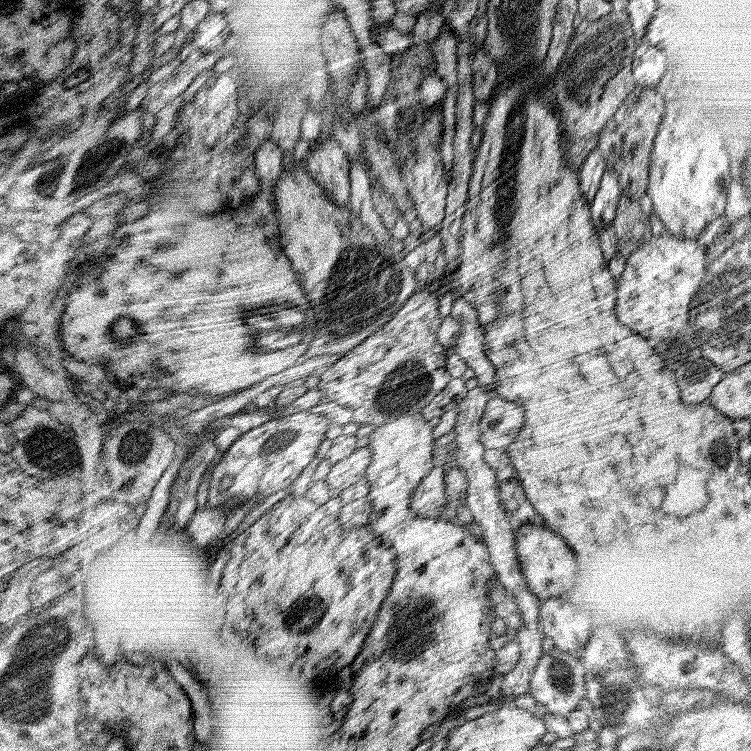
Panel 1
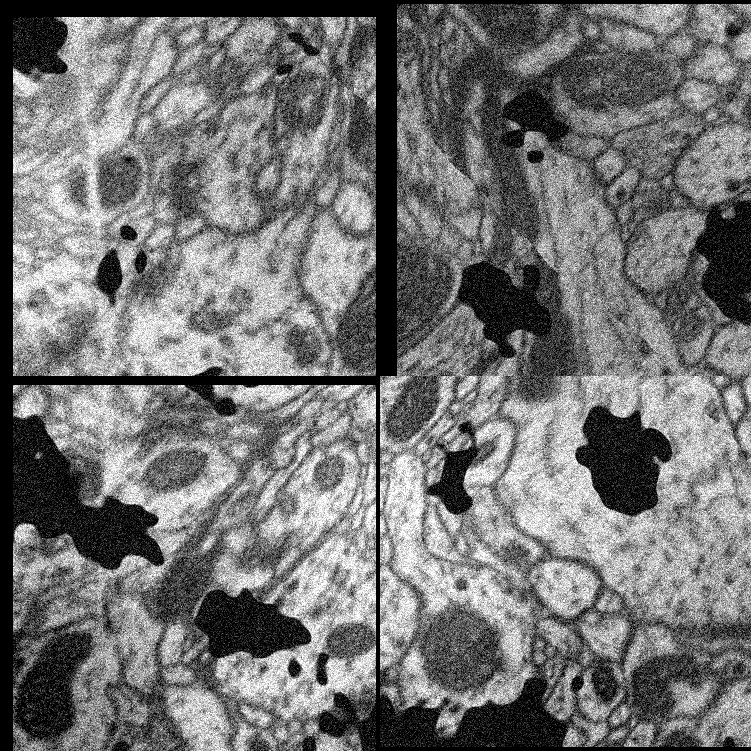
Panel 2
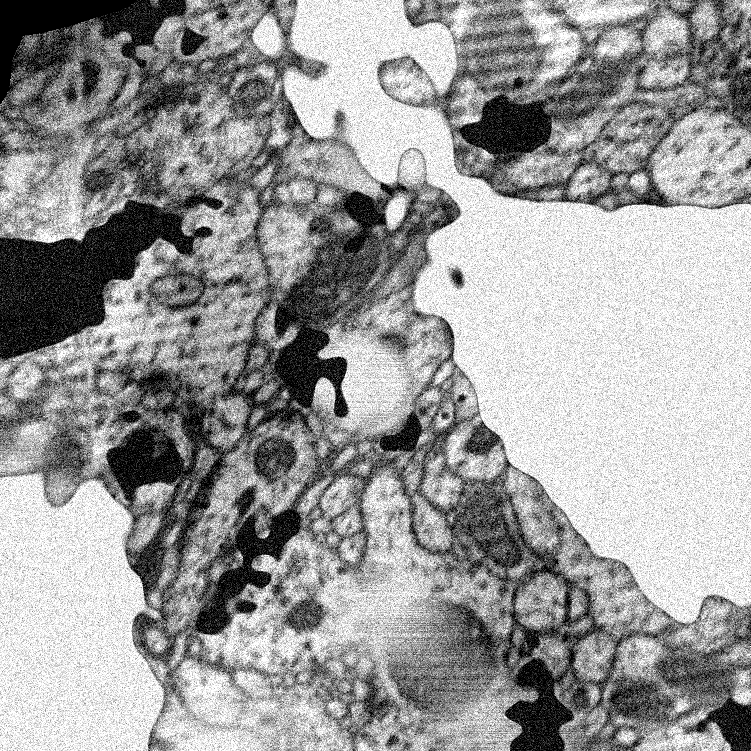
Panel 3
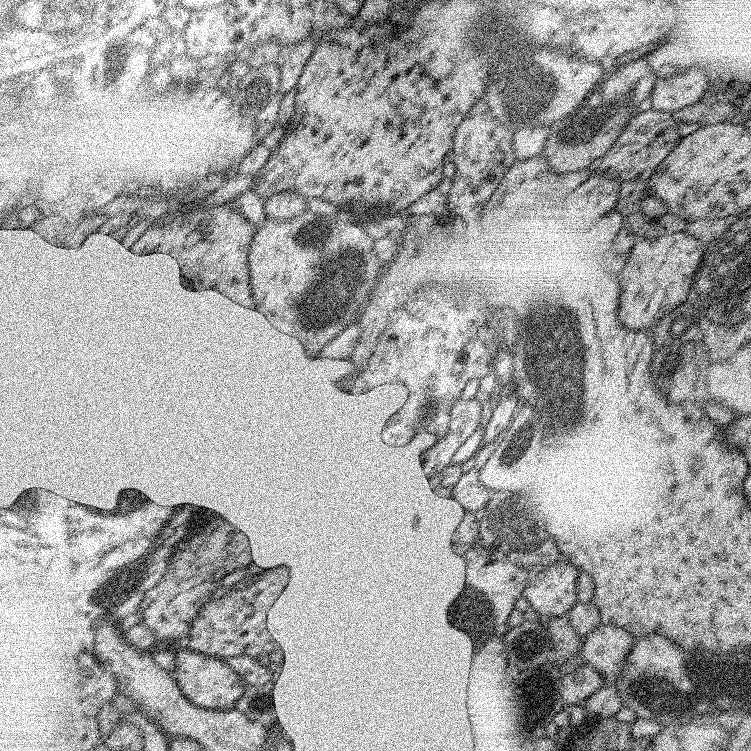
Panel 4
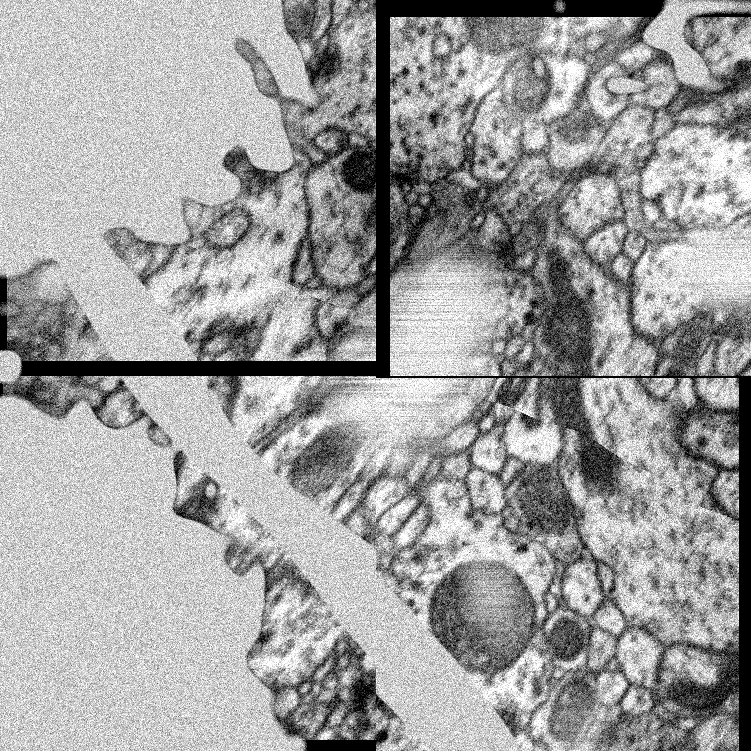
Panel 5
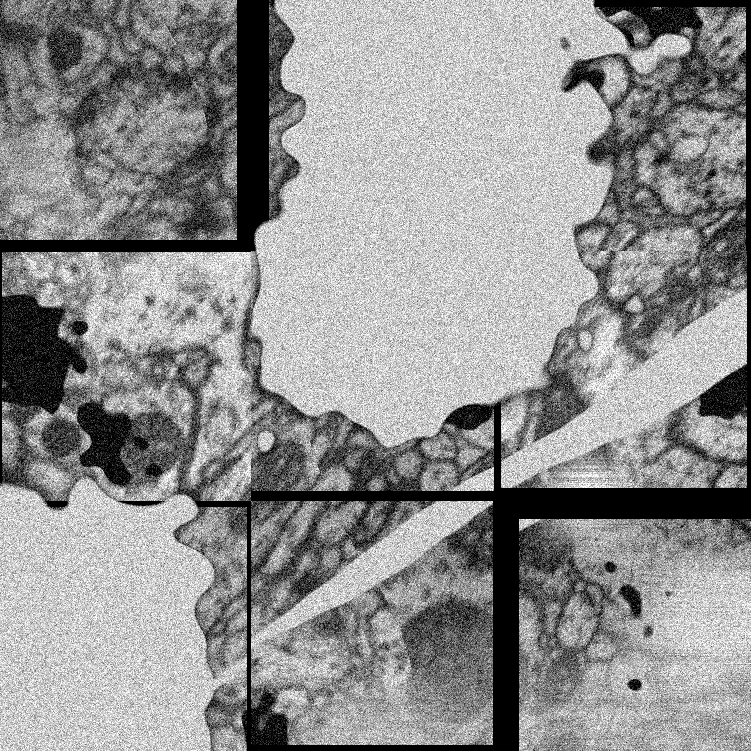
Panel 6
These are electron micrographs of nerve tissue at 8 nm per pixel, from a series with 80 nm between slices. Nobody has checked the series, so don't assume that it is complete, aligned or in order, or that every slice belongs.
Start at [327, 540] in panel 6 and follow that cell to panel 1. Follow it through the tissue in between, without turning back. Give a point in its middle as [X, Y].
[348, 471]

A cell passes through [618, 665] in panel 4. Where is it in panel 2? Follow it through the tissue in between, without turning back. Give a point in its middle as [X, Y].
[608, 636]

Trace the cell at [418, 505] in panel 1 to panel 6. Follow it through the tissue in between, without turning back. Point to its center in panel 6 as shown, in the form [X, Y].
[439, 479]

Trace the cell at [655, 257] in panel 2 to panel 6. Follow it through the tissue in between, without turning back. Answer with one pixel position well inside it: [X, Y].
[656, 254]

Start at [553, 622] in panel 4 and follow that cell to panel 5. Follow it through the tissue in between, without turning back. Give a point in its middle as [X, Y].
[602, 646]

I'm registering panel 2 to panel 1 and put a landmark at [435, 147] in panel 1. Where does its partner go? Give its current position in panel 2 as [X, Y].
[412, 95]

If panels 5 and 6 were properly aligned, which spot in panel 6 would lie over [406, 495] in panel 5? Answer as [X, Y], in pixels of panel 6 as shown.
[352, 485]

